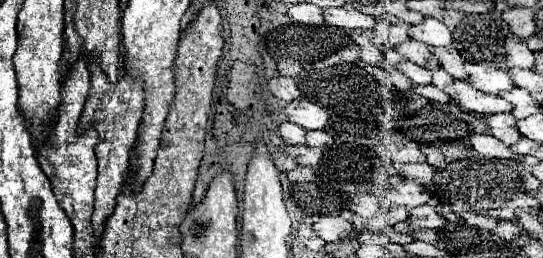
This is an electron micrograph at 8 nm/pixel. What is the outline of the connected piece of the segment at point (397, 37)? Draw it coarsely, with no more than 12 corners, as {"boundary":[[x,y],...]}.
{"boundary":[[378,24],[378,44],[396,46],[408,40],[408,24]]}

